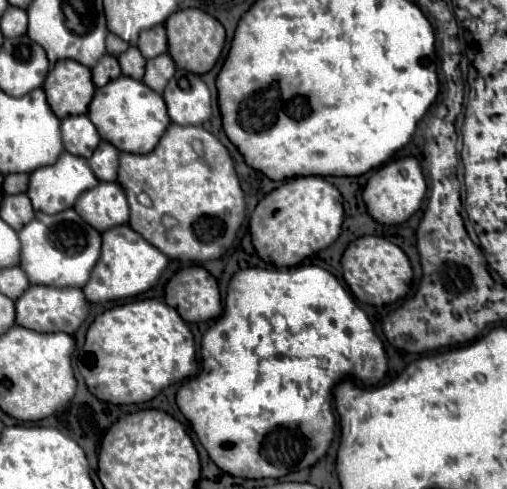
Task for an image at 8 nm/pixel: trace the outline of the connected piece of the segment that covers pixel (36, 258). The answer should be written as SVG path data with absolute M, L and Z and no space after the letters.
M73 209L57 215L35 213L33 221L19 231L21 263L29 281L51 287L83 287L101 255L101 233L85 223Z

